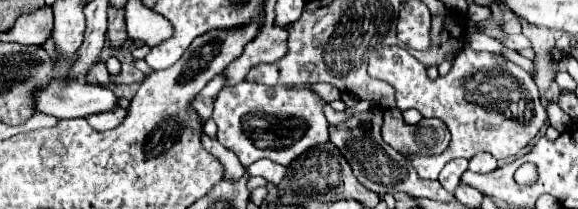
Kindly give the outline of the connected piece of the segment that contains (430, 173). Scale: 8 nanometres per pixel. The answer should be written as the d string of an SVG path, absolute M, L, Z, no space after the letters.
M384 46L370 60L368 74L406 94L396 96L396 106L400 110L416 108L422 116L436 116L448 126L452 140L442 154L412 158L412 166L426 180L438 178L440 170L450 160L470 160L478 152L488 152L500 162L512 160L514 154L518 154L548 122L548 114L540 104L538 88L532 76L514 62L492 52L464 48L456 56L456 62L446 78L428 80L424 66L408 54L406 48Z

